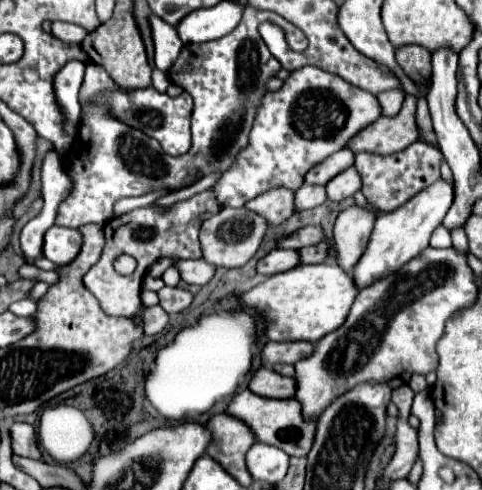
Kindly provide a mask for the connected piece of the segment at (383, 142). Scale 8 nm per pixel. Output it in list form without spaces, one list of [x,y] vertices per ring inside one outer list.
[[[407,95],[401,111],[395,117],[379,117],[349,143],[349,149],[355,153],[371,151],[379,155],[391,155],[415,143],[415,101],[417,99],[413,95]]]

